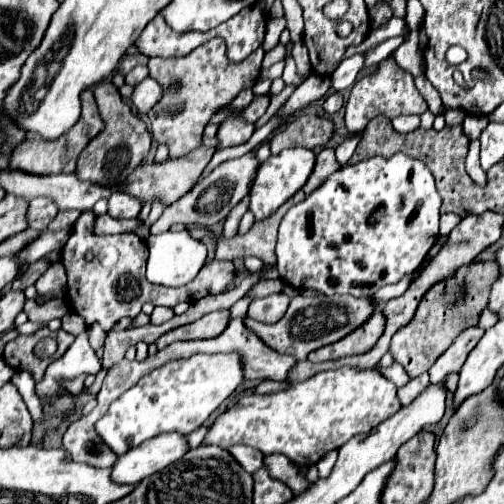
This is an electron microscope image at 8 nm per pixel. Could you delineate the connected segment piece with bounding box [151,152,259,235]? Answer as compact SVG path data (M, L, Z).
M249 152L242 157L235 158L233 161L225 161L219 167L215 167L205 179L201 179L193 191L189 191L181 203L175 203L175 207L167 207L163 215L151 225L151 233L159 235L163 231L169 231L175 223L181 225L201 225L201 227L211 227L227 217L227 213L251 191L255 173L257 173L259 161L253 152Z

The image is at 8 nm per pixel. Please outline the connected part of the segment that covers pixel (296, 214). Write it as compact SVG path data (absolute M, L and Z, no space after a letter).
M399 153L389 159L371 157L341 167L281 219L277 239L279 275L295 289L317 289L325 295L373 295L383 285L397 283L423 263L427 251L439 237L439 207L441 197L435 189L435 179L419 159Z

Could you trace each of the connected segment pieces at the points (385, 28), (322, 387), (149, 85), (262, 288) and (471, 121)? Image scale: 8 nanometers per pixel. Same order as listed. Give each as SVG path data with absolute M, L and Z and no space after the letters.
M393 17L389 23L381 25L379 29L371 29L369 37L367 37L363 43L347 49L338 65L354 54L361 53L361 51L365 51L365 49L369 49L369 47L375 47L379 41L385 41L385 39L389 39L389 37L407 37L407 27L405 27L405 21L403 21L403 19Z
M343 367L335 371L321 371L307 381L293 381L283 391L269 393L269 395L245 395L241 397L235 407L227 409L213 427L209 429L205 437L205 445L217 445L217 447L231 447L235 443L243 443L249 447L259 449L263 455L271 453L283 453L299 467L311 467L323 459L329 451L339 449L345 445L351 437L369 433L373 427L377 427L381 421L391 417L401 409L401 403L397 399L397 387L389 379L385 379L375 369L355 369L355 367Z
M143 79L141 83L137 83L133 87L133 95L131 95L131 103L135 105L135 109L139 113L147 113L157 101L159 95L163 93L163 89L159 89L159 83L155 83L153 79Z
M275 279L275 281L259 281L259 283L249 291L249 295L253 295L255 299L257 299L257 297L267 297L267 295L271 295L271 293L279 293L283 287L285 287L285 283L283 283L281 279Z
M467 115L465 121L463 121L463 129L465 129L465 135L469 139L479 139L483 127L487 127L489 123L489 117L487 115Z

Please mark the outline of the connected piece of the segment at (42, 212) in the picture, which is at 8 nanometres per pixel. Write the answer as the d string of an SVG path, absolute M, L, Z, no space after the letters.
M39 197L33 199L29 203L29 227L37 229L37 231L45 231L49 221L57 215L59 207L55 207L55 203L51 203L51 199L47 197Z

